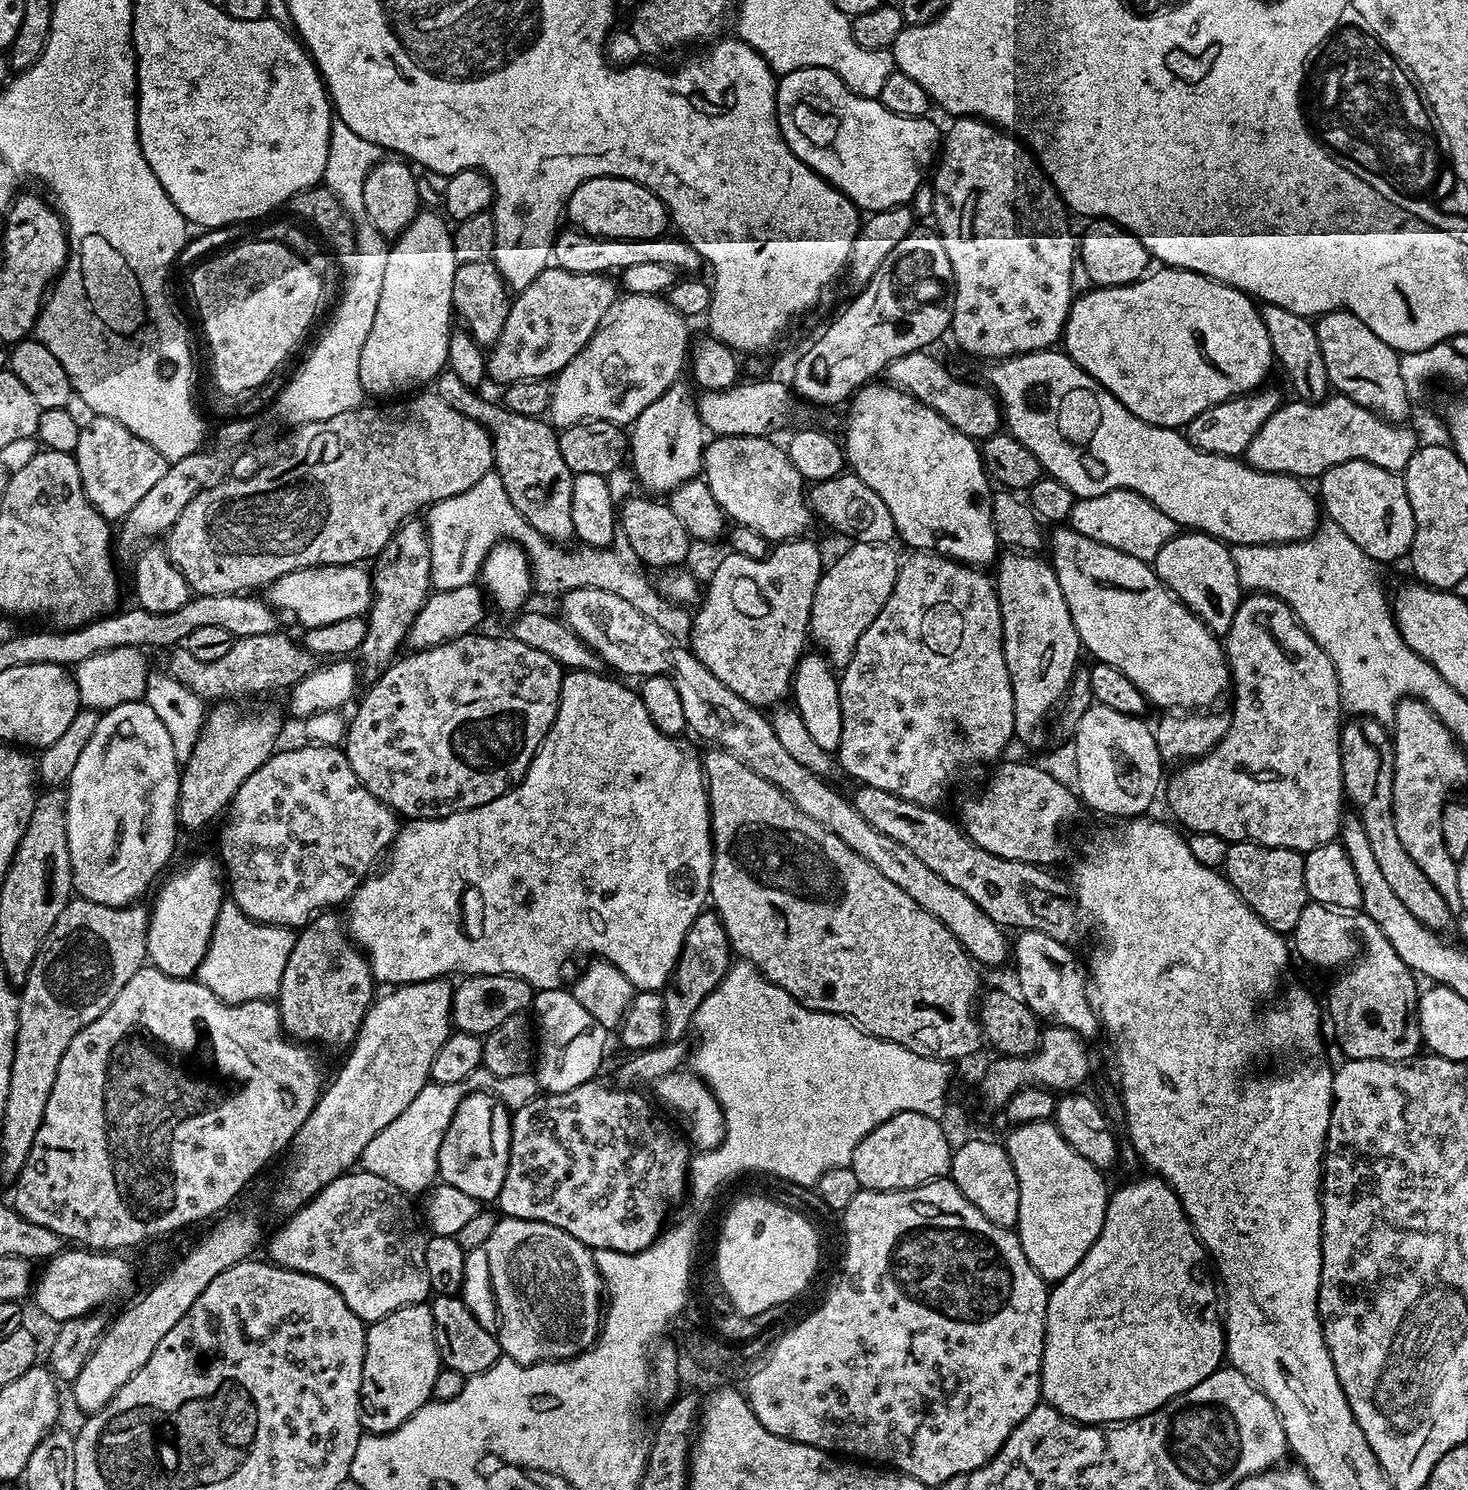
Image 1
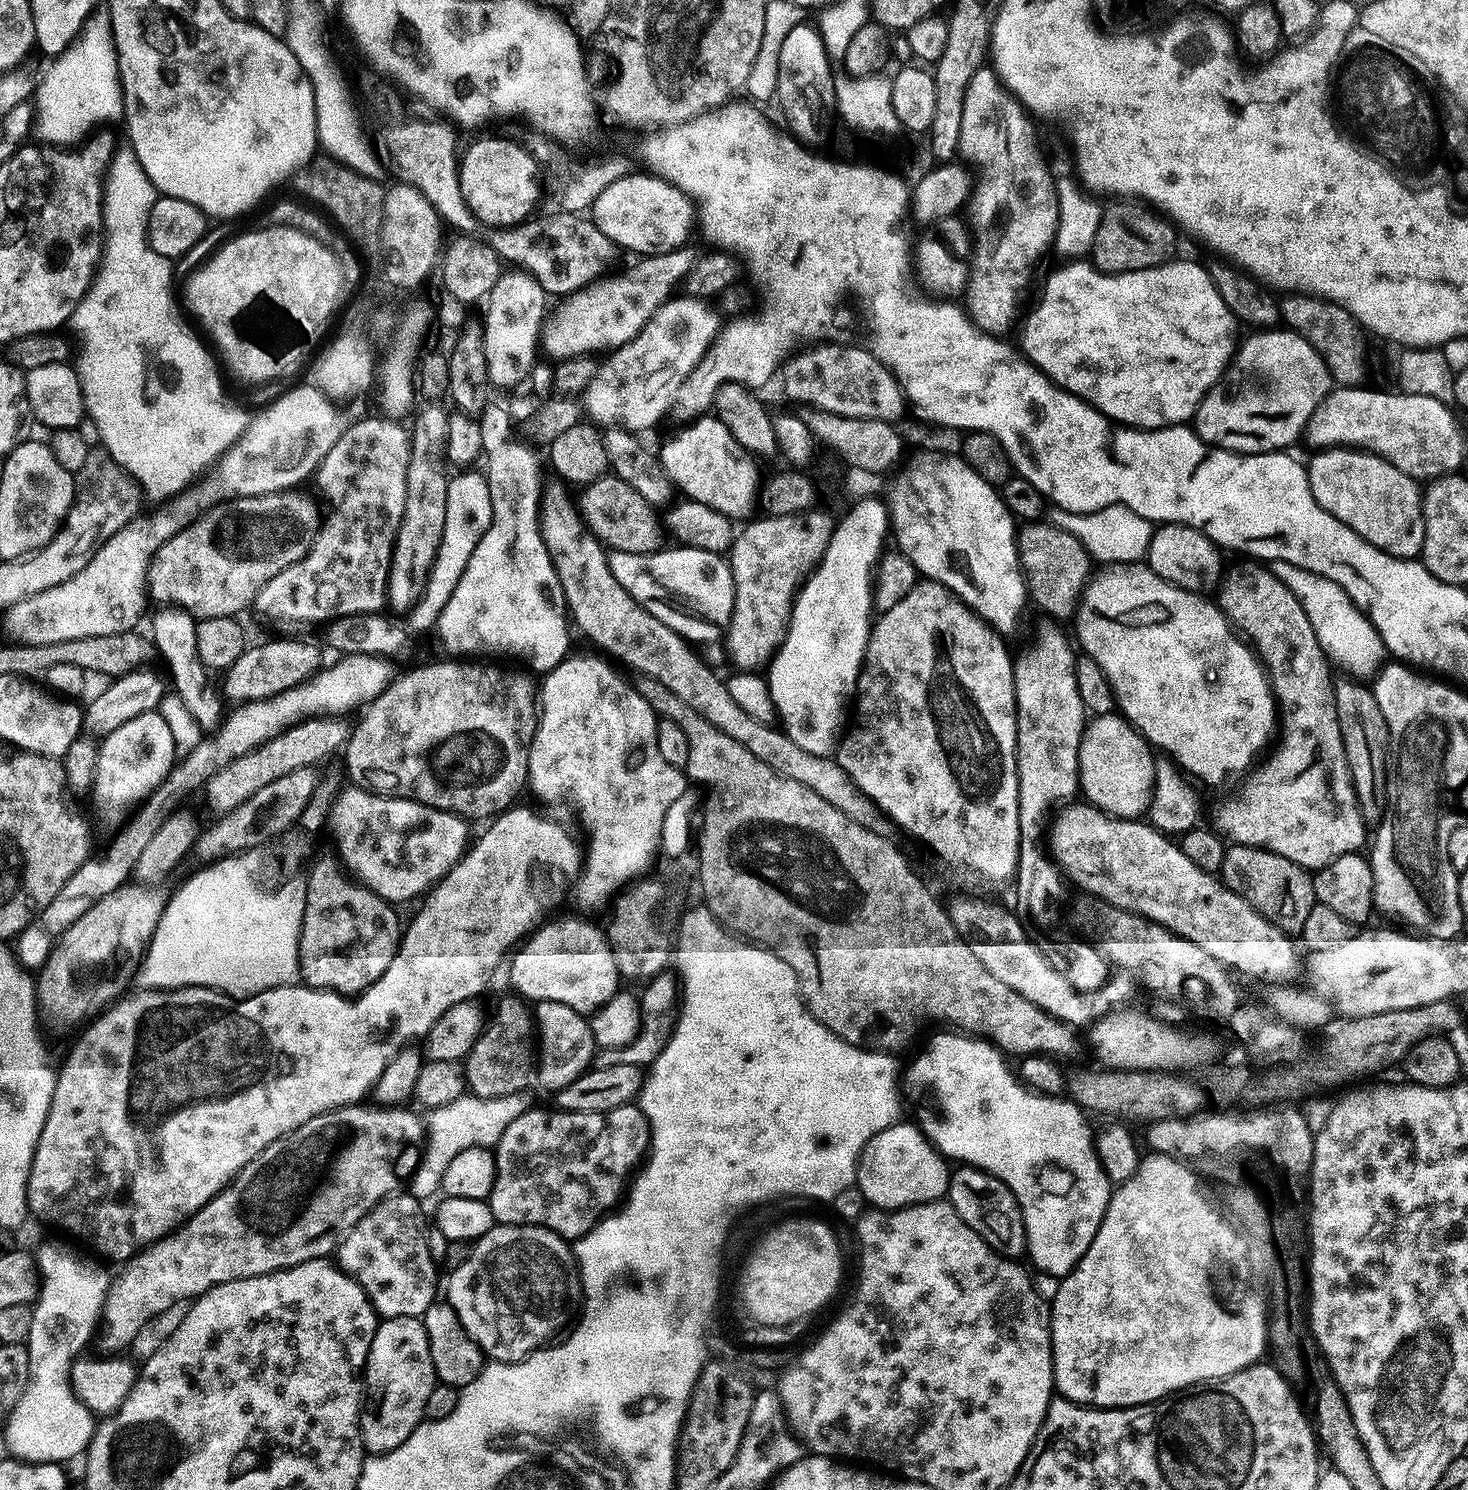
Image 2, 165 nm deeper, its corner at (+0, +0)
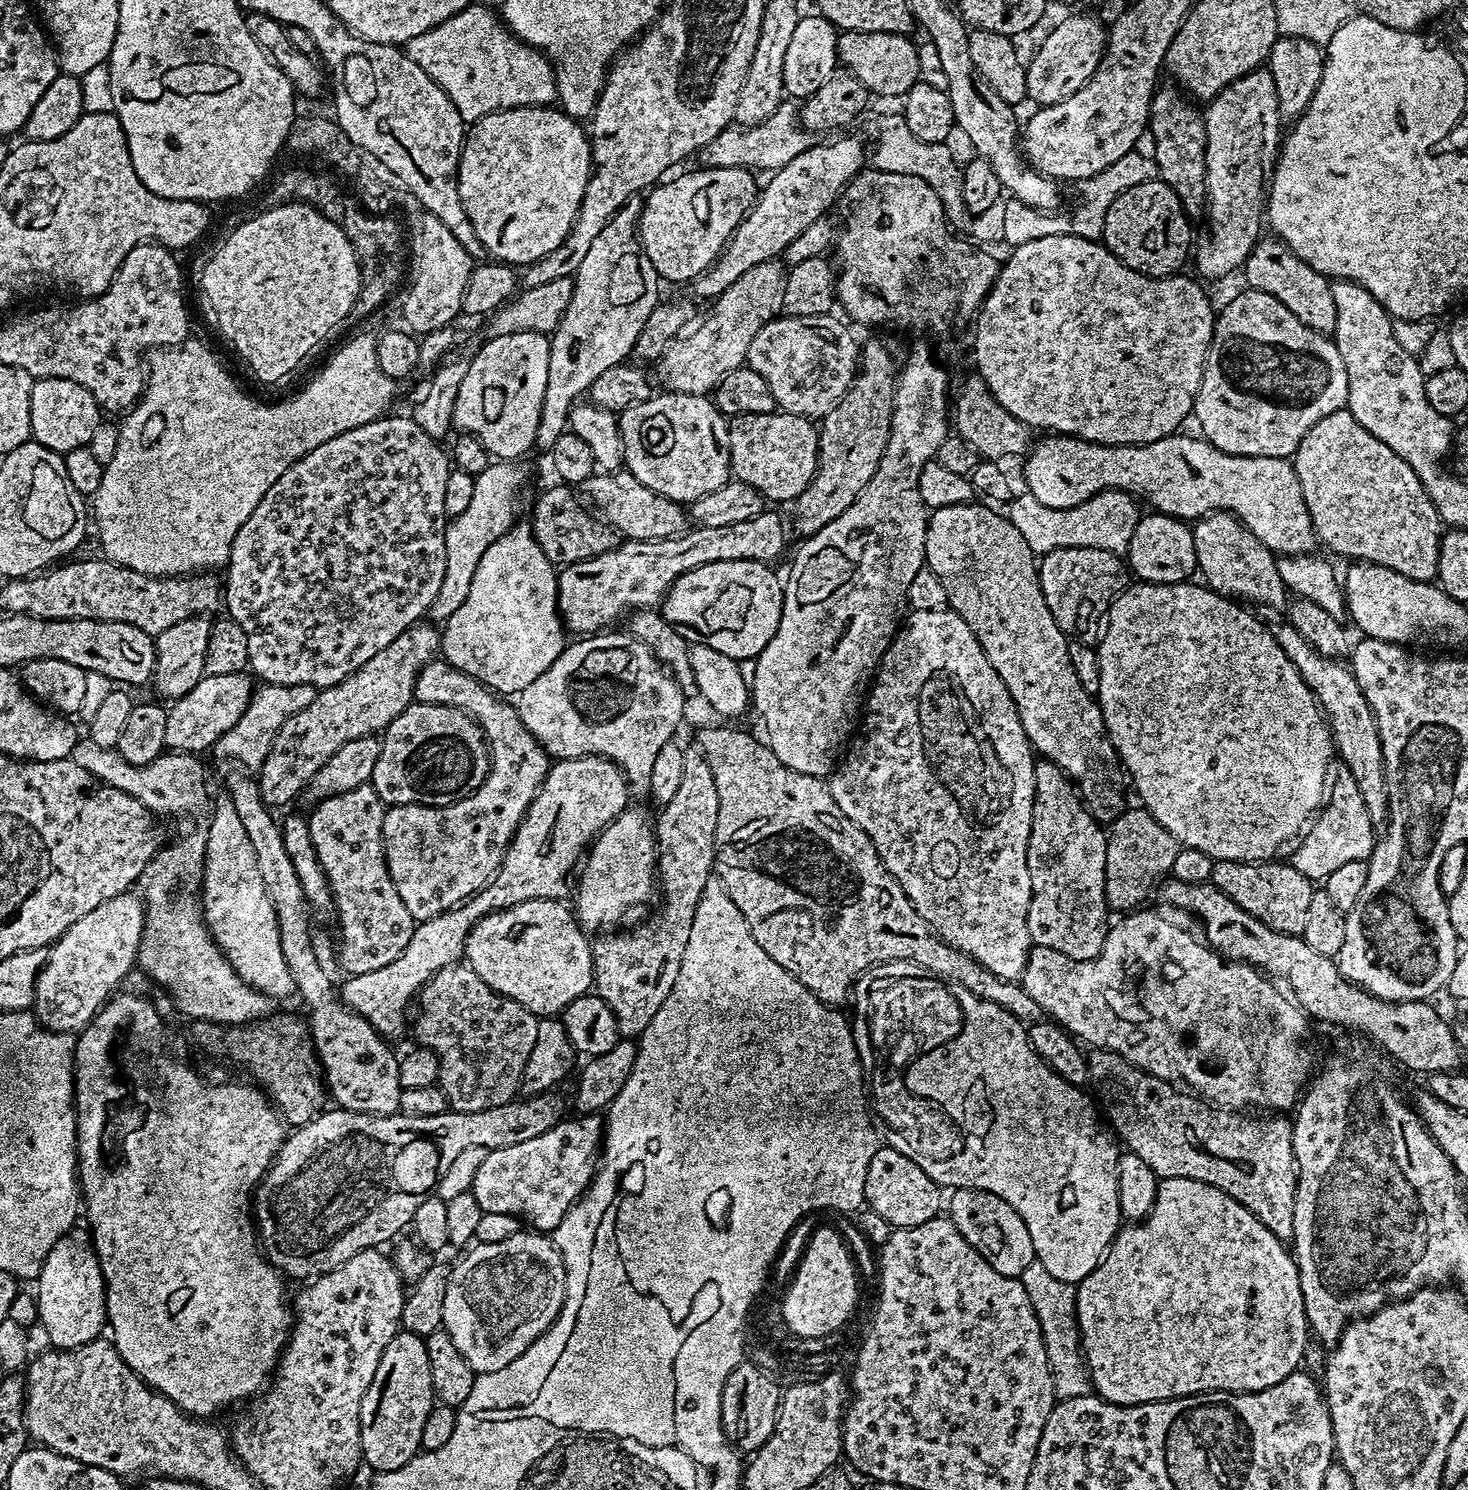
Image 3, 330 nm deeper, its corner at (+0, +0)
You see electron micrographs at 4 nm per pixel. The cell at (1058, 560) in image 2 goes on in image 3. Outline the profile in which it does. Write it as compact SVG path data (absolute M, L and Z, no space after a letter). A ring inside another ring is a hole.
M1070 546L1043 553L1038 560L1038 575L1054 622L1058 622L1065 637L1076 642L1097 639L1110 606L1115 604L1130 580L1129 569L1117 553L1090 546Z

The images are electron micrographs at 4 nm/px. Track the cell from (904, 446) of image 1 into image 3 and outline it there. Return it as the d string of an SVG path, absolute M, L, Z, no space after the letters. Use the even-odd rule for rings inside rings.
M973 502L931 509L924 563L931 572L938 574L938 582L942 582L946 590L947 607L970 626L986 658L990 658L990 666L994 666L1002 682L1006 682L1006 690L1010 690L1010 698L1014 698L1028 735L1028 743L1043 759L1054 761L1068 775L1080 795L1097 813L1116 808L1120 800L1116 797L1115 772L1121 767L1120 757L1116 755L1112 737L1104 725L1099 703L1093 693L1078 682L1078 674L1074 674L1074 666L1068 657L1069 641L1058 622L1054 622L1044 601L1034 553L1007 515L999 516L994 509L987 508L992 506L984 504Z

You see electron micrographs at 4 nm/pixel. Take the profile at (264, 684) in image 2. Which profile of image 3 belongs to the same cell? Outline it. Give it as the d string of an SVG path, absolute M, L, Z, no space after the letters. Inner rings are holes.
M245 671L238 674L204 676L167 711L166 731L163 735L165 747L169 751L203 753L210 745L219 741L224 733L237 724L238 719L248 709L254 695L253 677Z

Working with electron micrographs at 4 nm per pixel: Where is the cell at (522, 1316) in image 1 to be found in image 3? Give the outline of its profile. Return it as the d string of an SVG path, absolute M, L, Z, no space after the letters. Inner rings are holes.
M519 1230L500 1242L477 1243L468 1251L472 1250L451 1269L440 1319L443 1331L454 1342L454 1350L458 1350L473 1372L479 1374L510 1366L514 1358L521 1356L550 1325L556 1323L556 1316L564 1304L565 1270L560 1249L547 1235L535 1230Z

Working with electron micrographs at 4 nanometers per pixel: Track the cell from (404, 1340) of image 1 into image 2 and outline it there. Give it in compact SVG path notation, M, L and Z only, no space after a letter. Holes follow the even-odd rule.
M390 1317L377 1323L362 1379L365 1397L360 1413L360 1433L365 1453L383 1454L402 1446L424 1420L426 1398L430 1398L430 1390L434 1390L438 1382L421 1317Z

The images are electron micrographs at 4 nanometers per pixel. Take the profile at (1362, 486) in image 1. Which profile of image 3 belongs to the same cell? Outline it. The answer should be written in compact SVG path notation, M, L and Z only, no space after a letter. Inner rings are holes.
M1347 407L1338 409L1334 414L1326 414L1322 422L1308 431L1296 451L1294 467L1302 486L1306 510L1323 547L1325 544L1330 551L1349 556L1347 559L1352 562L1386 566L1406 578L1436 580L1442 521L1434 502L1430 502L1412 467L1394 454L1386 442L1374 438L1374 434L1370 434L1370 430L1366 430L1366 426L1362 426Z

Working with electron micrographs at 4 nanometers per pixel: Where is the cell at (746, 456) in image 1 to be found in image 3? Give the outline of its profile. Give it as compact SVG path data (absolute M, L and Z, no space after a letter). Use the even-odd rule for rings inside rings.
M665 391L641 404L632 404L619 413L620 438L624 447L623 467L642 486L677 502L691 502L728 483L732 471L728 420L707 395L691 396L685 392Z

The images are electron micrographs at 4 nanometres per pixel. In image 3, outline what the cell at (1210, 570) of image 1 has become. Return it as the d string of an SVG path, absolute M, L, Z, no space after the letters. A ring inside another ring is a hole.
M1163 514L1141 515L1138 526L1134 530L1134 538L1126 553L1127 563L1131 571L1136 572L1141 581L1152 586L1180 586L1191 572L1197 571L1196 551L1191 527L1175 516Z

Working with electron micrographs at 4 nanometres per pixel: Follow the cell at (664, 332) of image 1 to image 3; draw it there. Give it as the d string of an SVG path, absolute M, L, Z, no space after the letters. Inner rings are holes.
M770 259L746 270L746 274L742 274L742 278L738 278L738 282L734 282L734 286L730 286L723 294L716 297L711 305L711 308L713 307L712 313L697 328L694 328L695 326L689 327L679 338L671 340L660 359L654 364L656 376L665 384L663 387L667 391L685 392L691 396L711 393L716 385L722 382L722 378L726 374L730 374L745 363L750 342L753 341L754 336L758 334L765 321L773 319L778 308L786 272L785 269L780 269L776 263L775 259Z

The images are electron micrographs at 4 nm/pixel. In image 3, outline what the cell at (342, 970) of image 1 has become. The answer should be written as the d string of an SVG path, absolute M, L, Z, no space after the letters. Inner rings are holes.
M371 783L346 790L344 794L323 797L317 804L320 805L313 810L312 816L307 817L307 821L320 869L324 872L327 891L332 891L332 900L336 903L336 920L340 923L340 945L336 948L336 960L348 976L382 970L382 966L390 966L390 962L394 962L394 958L406 950L406 942L410 942L414 927L410 910L402 906L402 898L398 898L398 890L384 863L382 826L386 805L378 798Z

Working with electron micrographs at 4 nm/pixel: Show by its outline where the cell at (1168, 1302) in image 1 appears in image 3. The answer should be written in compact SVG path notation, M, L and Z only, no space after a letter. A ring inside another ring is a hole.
M1166 1178L1158 1183L1158 1194L1156 1195L1156 1204L1151 1212L1139 1222L1128 1222L1121 1227L1112 1240L1108 1251L1104 1253L1104 1259L1101 1260L1097 1268L1091 1272L1085 1280L1081 1280L1075 1285L1076 1290L1076 1326L1080 1329L1080 1351L1084 1357L1085 1365L1088 1369L1088 1379L1095 1395L1101 1400L1108 1400L1111 1404L1153 1404L1156 1400L1173 1400L1176 1396L1193 1396L1195 1392L1261 1392L1278 1382L1282 1382L1292 1372L1301 1367L1304 1351L1310 1343L1310 1329L1308 1326L1308 1315L1304 1313L1304 1299L1300 1289L1300 1271L1296 1268L1296 1261L1293 1253L1286 1249L1285 1241L1279 1240L1274 1233L1266 1227L1250 1210L1246 1210L1234 1198L1230 1198L1222 1190L1210 1186L1206 1182L1198 1182L1190 1178Z

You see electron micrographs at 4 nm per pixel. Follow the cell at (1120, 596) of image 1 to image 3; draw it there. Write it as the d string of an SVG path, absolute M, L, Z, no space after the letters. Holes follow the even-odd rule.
M1132 582L1125 587L1123 593L1116 598L1115 604L1110 606L1106 617L1106 623L1102 628L1102 635L1098 640L1098 651L1100 653L1100 691L1098 693L1098 703L1104 715L1104 725L1108 728L1108 734L1112 737L1112 744L1116 748L1116 755L1120 757L1123 771L1128 771L1132 775L1132 784L1136 787L1136 792L1140 795L1140 800L1144 803L1143 807L1152 817L1155 818L1168 833L1175 838L1177 845L1185 848L1200 850L1208 855L1212 860L1233 860L1234 862L1259 862L1261 860L1271 860L1277 855L1276 851L1291 838L1299 826L1300 820L1308 816L1308 812L1315 813L1322 797L1326 792L1326 781L1329 779L1329 769L1324 769L1324 764L1334 760L1334 745L1332 742L1332 729L1328 727L1328 721L1323 712L1320 711L1316 696L1309 692L1306 682L1302 678L1300 671L1295 668L1294 662L1284 659L1284 652L1276 644L1276 637L1273 629L1260 628L1256 620L1239 603L1230 602L1229 597L1217 596L1212 589L1207 586L1200 588L1188 588L1189 586L1143 586L1141 583Z

